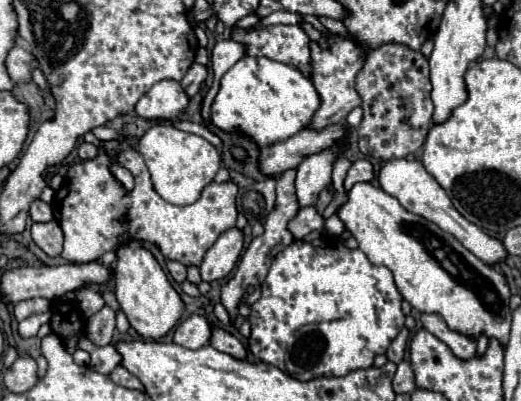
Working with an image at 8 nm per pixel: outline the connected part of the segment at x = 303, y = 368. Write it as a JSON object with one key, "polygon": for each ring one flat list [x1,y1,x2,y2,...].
{"polygon":[[329,237,329,243,325,245,293,241,275,257,267,279,261,285,261,299,251,307,249,349,257,359,277,365,299,381,343,377,349,371,369,369,375,355,383,355,403,329,405,317,401,299,391,271,373,265,361,249,345,247,343,239]]}

